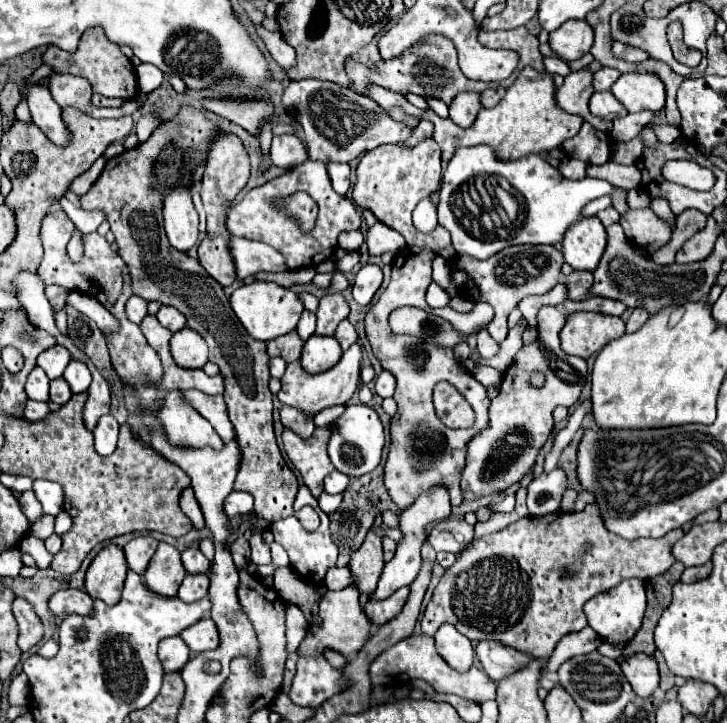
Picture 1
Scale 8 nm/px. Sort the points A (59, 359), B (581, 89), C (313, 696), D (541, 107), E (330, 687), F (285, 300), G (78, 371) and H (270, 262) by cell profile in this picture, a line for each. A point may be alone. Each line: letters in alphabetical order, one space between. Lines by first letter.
A
B
C E
D
F
G
H

